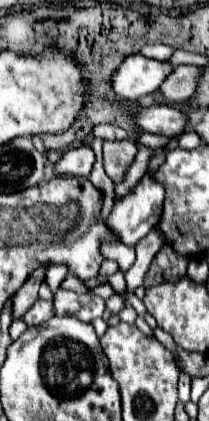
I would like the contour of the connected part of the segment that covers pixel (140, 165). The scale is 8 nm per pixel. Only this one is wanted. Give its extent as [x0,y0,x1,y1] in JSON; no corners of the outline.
[115,145,153,197]

